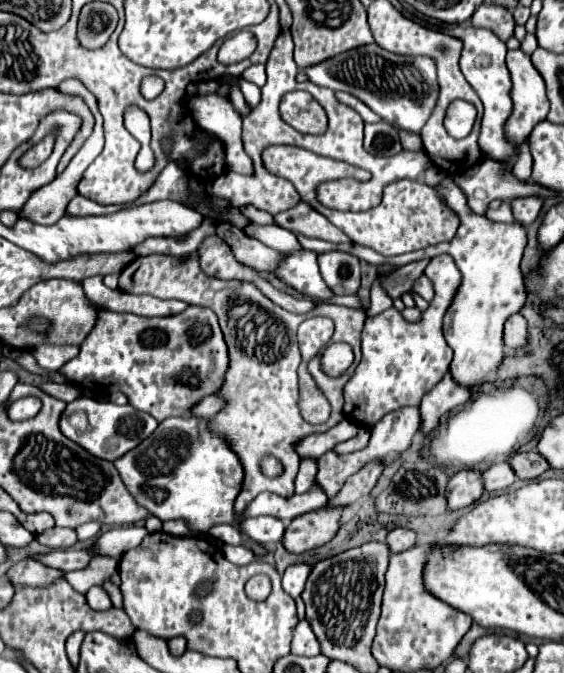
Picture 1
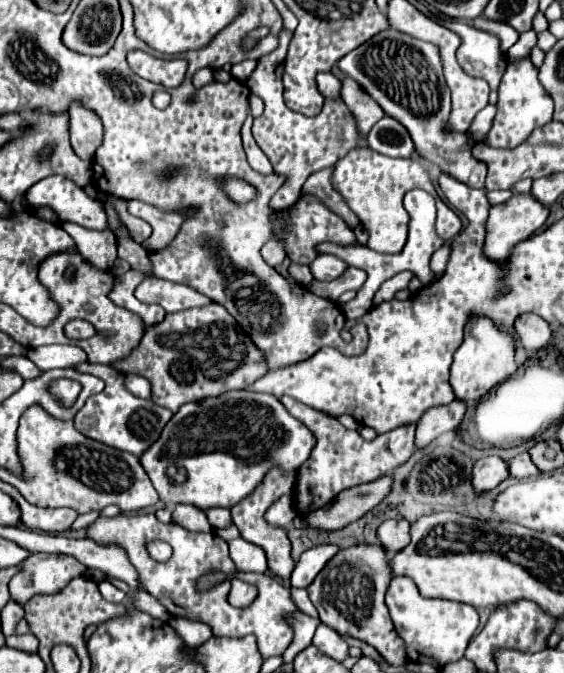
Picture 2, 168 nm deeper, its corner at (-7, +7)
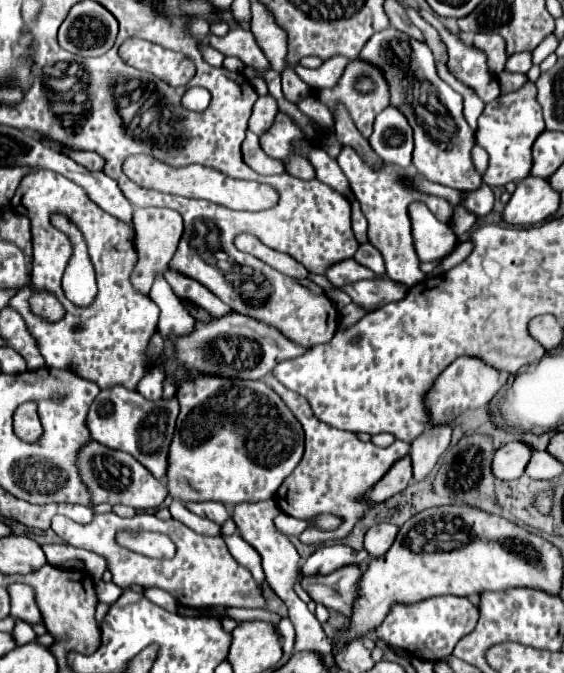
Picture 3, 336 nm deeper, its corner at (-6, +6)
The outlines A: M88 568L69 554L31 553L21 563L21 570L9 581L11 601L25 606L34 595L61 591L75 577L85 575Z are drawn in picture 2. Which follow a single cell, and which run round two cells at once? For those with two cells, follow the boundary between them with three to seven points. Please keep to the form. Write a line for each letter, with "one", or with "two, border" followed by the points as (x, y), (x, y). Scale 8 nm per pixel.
A: one

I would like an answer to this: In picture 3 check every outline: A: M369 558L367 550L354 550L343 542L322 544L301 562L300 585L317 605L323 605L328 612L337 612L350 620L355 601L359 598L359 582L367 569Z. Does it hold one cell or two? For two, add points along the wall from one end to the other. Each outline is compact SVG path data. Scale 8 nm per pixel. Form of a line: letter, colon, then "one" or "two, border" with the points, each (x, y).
A: two, border (366, 562), (341, 565), (329, 573), (301, 578)

